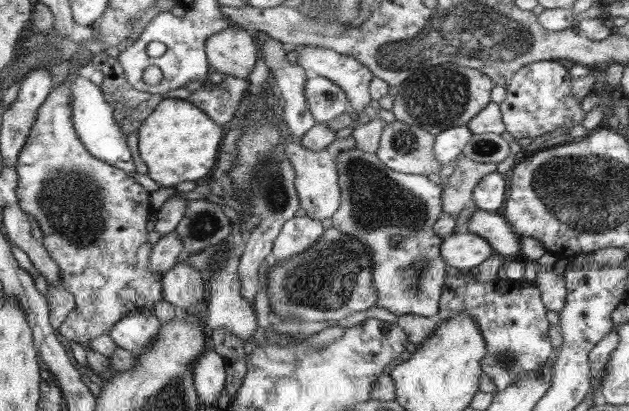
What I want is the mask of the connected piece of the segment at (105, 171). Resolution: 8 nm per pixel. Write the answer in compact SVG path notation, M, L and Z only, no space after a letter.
M76 67L67 75L66 80L58 86L52 87L51 93L48 95L46 102L38 109L36 119L34 119L34 125L30 129L28 135L26 135L26 141L20 155L18 155L18 161L16 163L16 194L18 194L18 204L22 208L22 212L26 215L32 215L38 223L42 233L44 234L44 240L42 241L46 252L50 254L50 258L58 264L58 270L60 270L60 278L62 278L63 288L68 290L74 296L76 307L70 311L64 322L57 329L57 333L64 340L65 343L75 341L82 345L82 347L88 349L88 340L98 335L110 335L112 326L122 319L122 316L126 316L130 310L134 308L144 308L144 310L153 310L154 303L162 300L162 274L152 273L148 269L148 262L150 262L150 252L152 244L147 241L148 231L146 225L148 221L153 217L153 211L150 205L150 192L148 192L140 183L136 182L134 177L126 171L122 171L117 167L114 167L106 162L96 159L82 143L82 140L78 137L76 130L74 129L72 121L72 113L69 103L71 98L69 97L68 88L70 82L74 80L74 76L78 76L79 69L76 71Z

